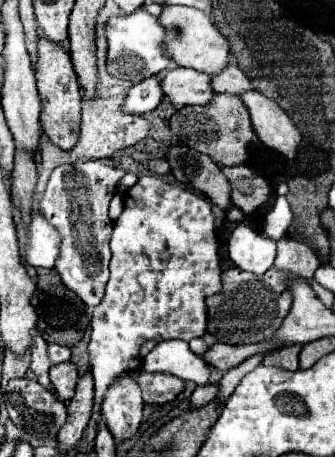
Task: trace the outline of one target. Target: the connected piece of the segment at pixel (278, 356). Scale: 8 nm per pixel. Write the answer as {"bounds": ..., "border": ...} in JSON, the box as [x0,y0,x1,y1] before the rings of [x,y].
{"bounds":[263,345,301,371],"border":[[[289,345],[289,347],[275,349],[271,355],[263,359],[263,365],[295,371],[299,369],[299,351],[301,351],[301,345]]]}

